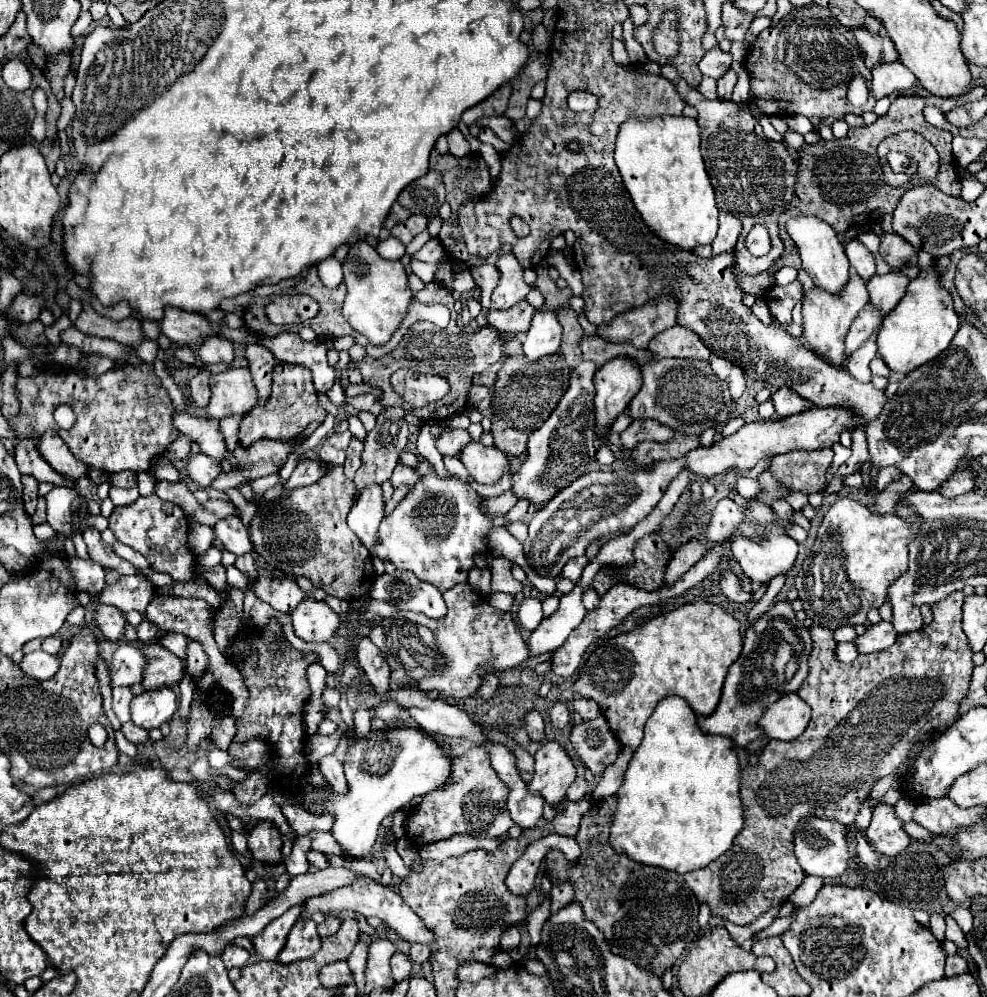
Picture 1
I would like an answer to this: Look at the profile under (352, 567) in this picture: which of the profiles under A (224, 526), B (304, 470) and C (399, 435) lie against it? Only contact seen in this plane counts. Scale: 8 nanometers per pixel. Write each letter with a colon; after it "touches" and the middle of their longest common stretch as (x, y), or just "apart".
A: touches (251, 539)
B: touches (305, 485)
C: touches (355, 486)

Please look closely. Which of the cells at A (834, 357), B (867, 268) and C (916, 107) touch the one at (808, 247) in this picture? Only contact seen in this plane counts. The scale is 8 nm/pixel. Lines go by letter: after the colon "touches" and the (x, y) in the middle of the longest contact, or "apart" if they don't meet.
A: touches (835, 293)
B: touches (846, 256)
C: touches (813, 216)

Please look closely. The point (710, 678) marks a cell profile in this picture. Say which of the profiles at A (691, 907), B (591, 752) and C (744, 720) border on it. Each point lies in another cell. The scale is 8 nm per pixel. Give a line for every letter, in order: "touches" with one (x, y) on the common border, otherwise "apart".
A: touches (608, 796)
B: touches (610, 727)
C: touches (724, 679)

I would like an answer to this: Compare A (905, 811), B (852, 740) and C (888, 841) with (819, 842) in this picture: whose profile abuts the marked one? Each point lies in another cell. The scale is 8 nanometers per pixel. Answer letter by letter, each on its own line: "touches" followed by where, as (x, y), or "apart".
A: apart
B: touches (795, 834)
C: apart

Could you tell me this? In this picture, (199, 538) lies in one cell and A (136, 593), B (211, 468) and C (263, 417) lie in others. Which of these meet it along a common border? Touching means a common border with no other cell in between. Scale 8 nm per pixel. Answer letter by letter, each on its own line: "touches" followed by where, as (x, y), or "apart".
A: apart
B: apart
C: apart

